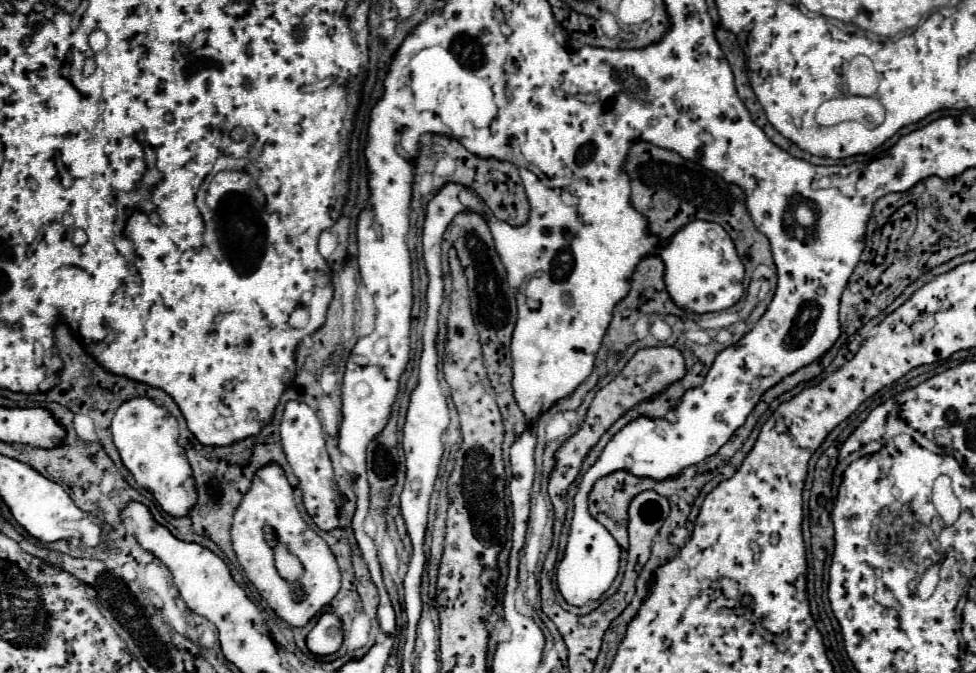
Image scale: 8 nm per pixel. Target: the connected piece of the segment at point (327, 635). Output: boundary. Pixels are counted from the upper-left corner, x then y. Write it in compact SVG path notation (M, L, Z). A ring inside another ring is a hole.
M323 613L307 635L307 647L313 655L333 655L343 643L343 621L335 613Z

